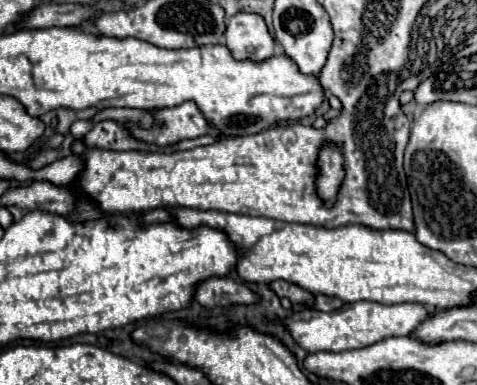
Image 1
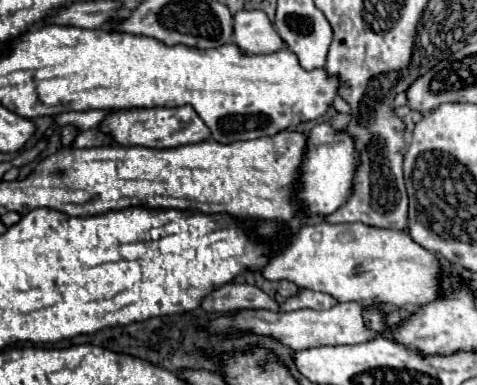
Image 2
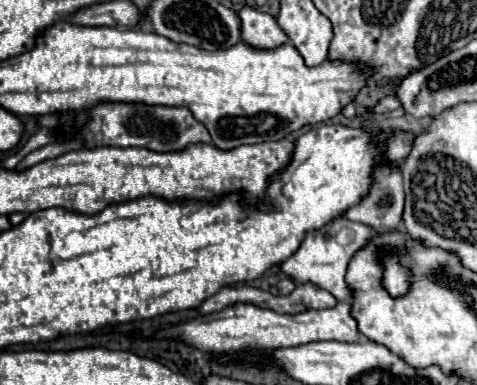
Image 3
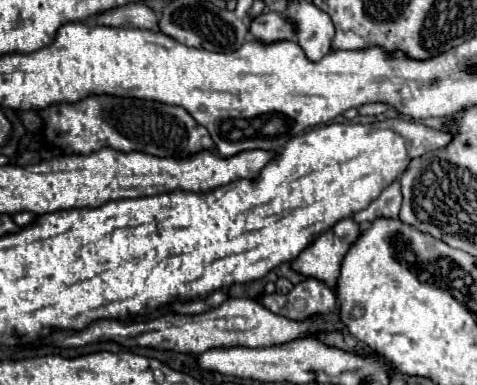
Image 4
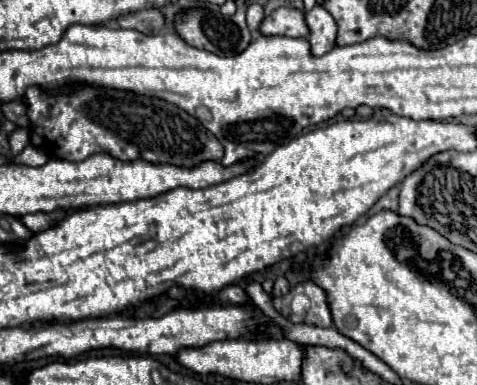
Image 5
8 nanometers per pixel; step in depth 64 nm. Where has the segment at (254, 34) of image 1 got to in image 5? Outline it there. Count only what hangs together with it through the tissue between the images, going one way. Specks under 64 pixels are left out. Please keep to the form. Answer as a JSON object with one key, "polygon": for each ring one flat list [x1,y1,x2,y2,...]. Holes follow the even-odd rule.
{"polygon":[[278,8,274,10,270,16,264,18,260,32,266,36,292,36,292,38,300,38,300,36,308,36,308,24,306,24,306,16,302,10,296,8]]}

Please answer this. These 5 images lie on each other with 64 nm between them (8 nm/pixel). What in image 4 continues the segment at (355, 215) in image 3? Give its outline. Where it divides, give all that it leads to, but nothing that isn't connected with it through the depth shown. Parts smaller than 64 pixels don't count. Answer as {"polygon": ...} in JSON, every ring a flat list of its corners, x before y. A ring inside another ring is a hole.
{"polygon":[[392,182,388,188,384,188,384,192,362,212,358,212,354,216,354,220,358,224,368,224,372,220,376,220,378,216,388,216,388,218,398,218,400,212,400,182]]}

